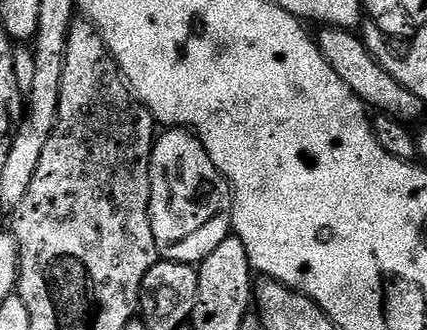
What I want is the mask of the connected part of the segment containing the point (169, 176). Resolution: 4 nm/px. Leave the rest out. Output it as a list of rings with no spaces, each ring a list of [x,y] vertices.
[[[167,128],[162,131],[155,139],[155,146],[151,149],[151,223],[153,224],[153,236],[157,240],[157,248],[159,249],[160,259],[168,262],[190,262],[198,264],[203,261],[205,256],[209,256],[209,252],[213,252],[213,248],[217,248],[217,244],[221,244],[221,240],[225,240],[229,236],[229,226],[226,221],[211,222],[218,214],[226,215],[233,201],[231,187],[227,185],[227,179],[223,177],[223,173],[215,167],[213,160],[209,156],[209,152],[205,152],[203,143],[195,137],[192,131],[186,128]]]

